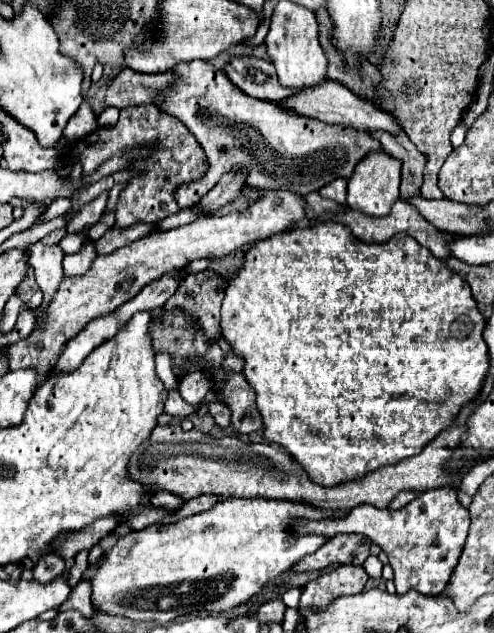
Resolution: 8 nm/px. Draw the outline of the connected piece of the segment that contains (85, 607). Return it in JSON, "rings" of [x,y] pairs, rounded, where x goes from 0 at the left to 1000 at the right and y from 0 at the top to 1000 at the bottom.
{"rings":[[[162,915],[154,927],[146,930],[146,938],[138,943],[138,948],[117,961],[117,967],[158,964],[172,975],[184,975],[190,968],[184,940],[186,929],[182,918]]]}

